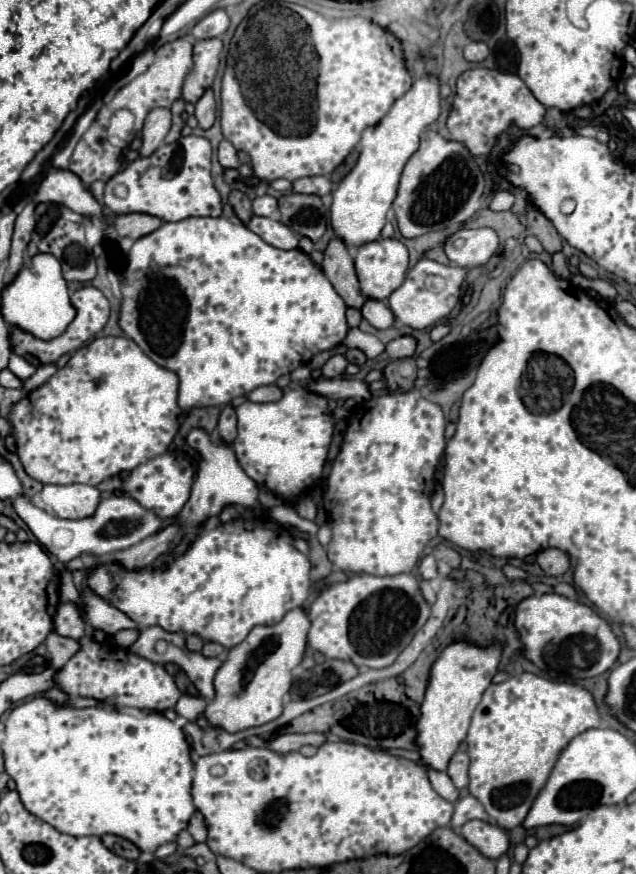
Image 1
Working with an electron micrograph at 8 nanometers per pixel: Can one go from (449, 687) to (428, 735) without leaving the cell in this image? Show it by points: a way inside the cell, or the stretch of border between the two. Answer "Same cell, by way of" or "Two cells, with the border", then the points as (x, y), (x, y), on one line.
Same cell, by way of (438, 710)

